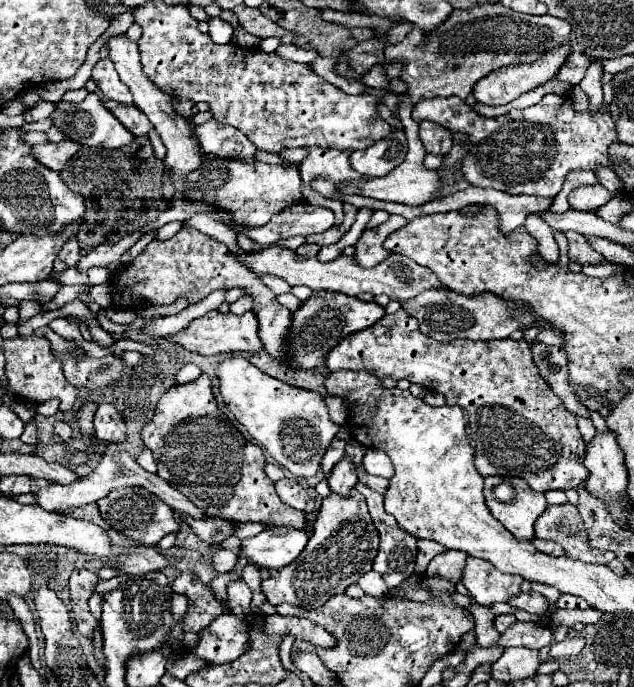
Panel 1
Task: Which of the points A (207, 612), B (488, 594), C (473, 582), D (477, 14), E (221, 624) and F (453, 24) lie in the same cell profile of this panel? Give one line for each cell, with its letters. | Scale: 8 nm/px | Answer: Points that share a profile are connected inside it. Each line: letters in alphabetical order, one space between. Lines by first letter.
A
B C
D F
E

